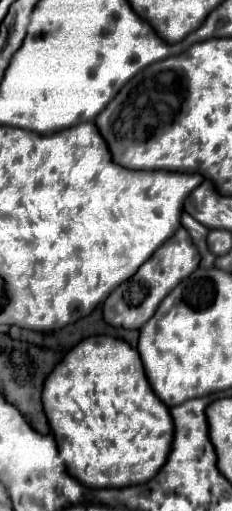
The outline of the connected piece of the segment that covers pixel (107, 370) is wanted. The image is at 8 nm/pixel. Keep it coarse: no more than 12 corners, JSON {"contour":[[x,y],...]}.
{"contour":[[80,341],[46,377],[44,415],[84,487],[166,463],[170,411],[140,355]]}

